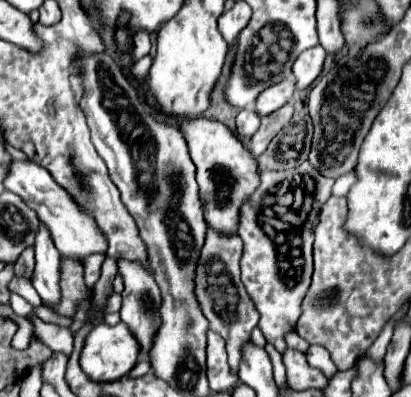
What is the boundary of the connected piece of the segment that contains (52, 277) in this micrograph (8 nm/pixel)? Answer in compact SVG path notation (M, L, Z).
M40 222L34 248L36 248L36 266L32 274L32 284L44 304L56 304L58 302L60 254L56 246L52 244L50 230L46 228L44 222Z

